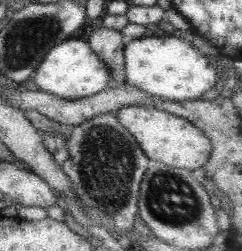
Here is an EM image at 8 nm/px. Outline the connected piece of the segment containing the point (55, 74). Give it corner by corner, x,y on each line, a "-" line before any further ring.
69,39
52,46
42,57
32,79
38,86
38,91
48,93
59,99
82,99
103,91
110,82
108,68
100,62
100,57
92,52
90,46
83,40

